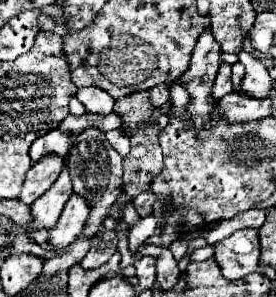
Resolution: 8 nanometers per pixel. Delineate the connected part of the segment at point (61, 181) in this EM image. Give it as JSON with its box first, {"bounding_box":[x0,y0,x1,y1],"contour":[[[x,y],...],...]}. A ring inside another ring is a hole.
{"bounding_box":[30,158,72,228],"contour":[[[64,158],[64,168],[62,168],[62,174],[58,176],[58,180],[30,208],[32,216],[34,216],[34,226],[36,228],[54,226],[66,200],[70,198],[70,194],[72,194],[72,178],[70,178],[68,164]]]}

